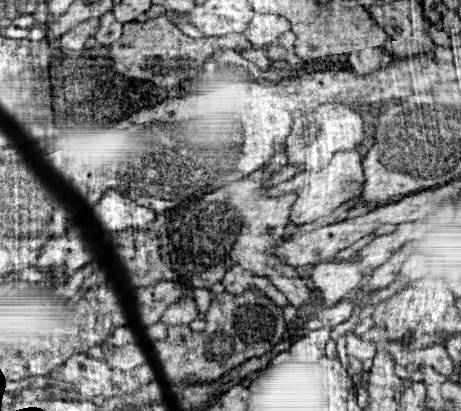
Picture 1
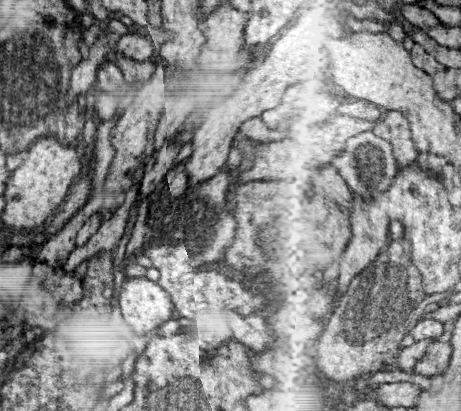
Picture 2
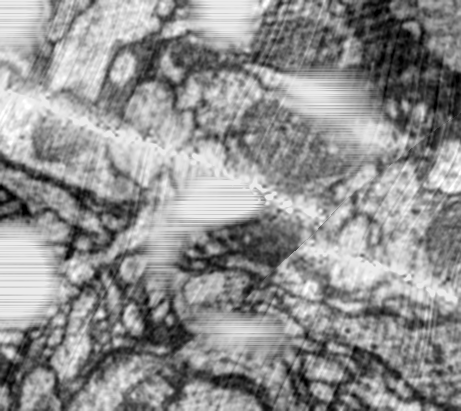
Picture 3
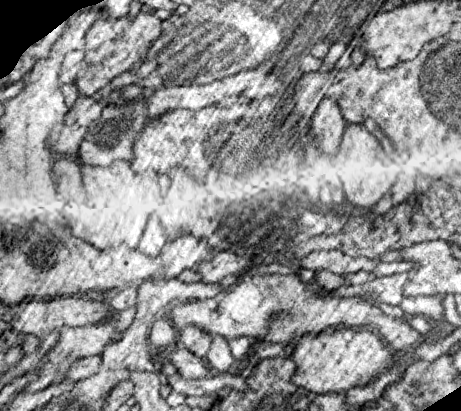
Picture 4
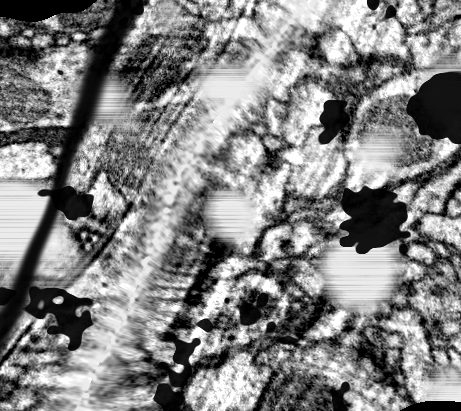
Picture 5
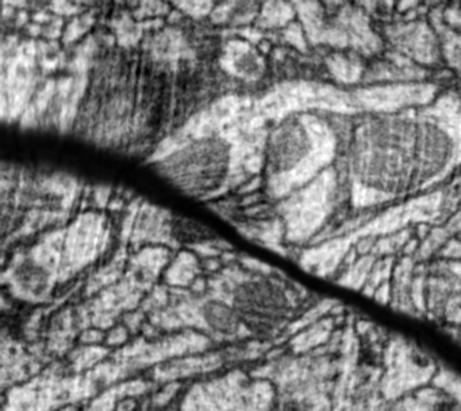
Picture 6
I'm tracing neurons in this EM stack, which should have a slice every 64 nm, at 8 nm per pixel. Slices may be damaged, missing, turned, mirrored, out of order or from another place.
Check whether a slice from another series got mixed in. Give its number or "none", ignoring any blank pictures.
none

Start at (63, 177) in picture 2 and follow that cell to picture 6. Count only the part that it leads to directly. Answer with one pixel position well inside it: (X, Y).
(238, 408)

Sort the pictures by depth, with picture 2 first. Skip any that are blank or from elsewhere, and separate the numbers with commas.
2, 4, 3, 5, 1, 6

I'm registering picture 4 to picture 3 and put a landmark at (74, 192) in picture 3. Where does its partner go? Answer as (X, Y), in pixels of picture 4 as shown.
(83, 295)

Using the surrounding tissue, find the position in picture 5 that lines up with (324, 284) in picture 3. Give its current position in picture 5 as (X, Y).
(79, 276)

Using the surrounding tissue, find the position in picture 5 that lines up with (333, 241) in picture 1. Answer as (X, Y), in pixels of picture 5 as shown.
(331, 228)

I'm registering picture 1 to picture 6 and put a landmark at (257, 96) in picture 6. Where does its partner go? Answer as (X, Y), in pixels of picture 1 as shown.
(278, 88)

